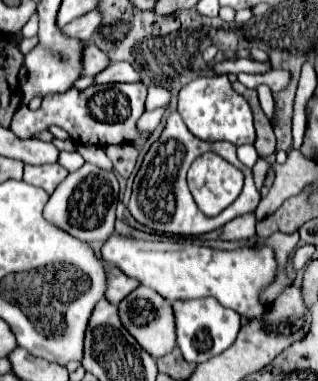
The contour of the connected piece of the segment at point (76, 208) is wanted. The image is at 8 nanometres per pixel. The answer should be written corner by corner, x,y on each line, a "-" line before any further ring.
86,162
82,168
68,174
64,182
60,182
60,186
54,190
48,204
44,206
44,218
82,242
106,242
114,232
118,190
120,188
114,172

